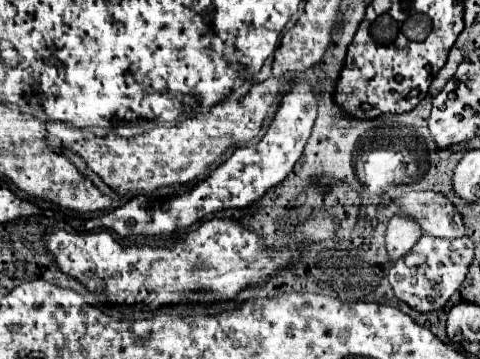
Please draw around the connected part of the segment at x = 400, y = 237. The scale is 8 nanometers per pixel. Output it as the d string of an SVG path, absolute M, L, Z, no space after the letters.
M405 214L393 216L387 228L387 236L385 236L389 258L395 262L397 258L405 256L421 236L423 236L421 226L417 226L413 218L405 218Z

